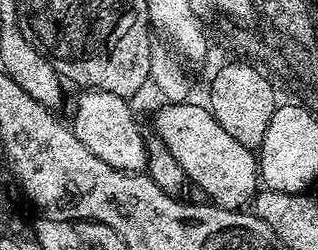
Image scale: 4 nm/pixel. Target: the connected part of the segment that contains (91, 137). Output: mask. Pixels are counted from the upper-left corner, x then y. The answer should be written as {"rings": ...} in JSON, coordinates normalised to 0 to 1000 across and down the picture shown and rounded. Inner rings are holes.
{"rings":[[[264,356],[239,396],[239,464],[220,476],[226,528],[333,660],[358,660],[374,684],[450,688],[465,660],[465,580],[459,540],[440,528],[428,496],[428,460],[415,448],[415,412],[358,372]]]}

